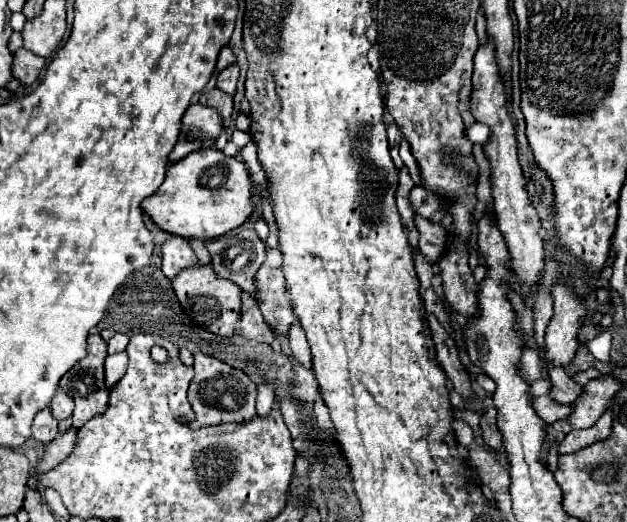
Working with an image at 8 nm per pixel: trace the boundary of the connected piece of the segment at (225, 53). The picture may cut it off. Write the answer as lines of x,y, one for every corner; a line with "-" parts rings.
224,46
224,48
220,50
220,56
218,56
218,64
216,64
216,72
224,70
226,66
230,66
230,64
234,64
234,62
236,62
236,56
232,54
232,50
230,50
228,46

